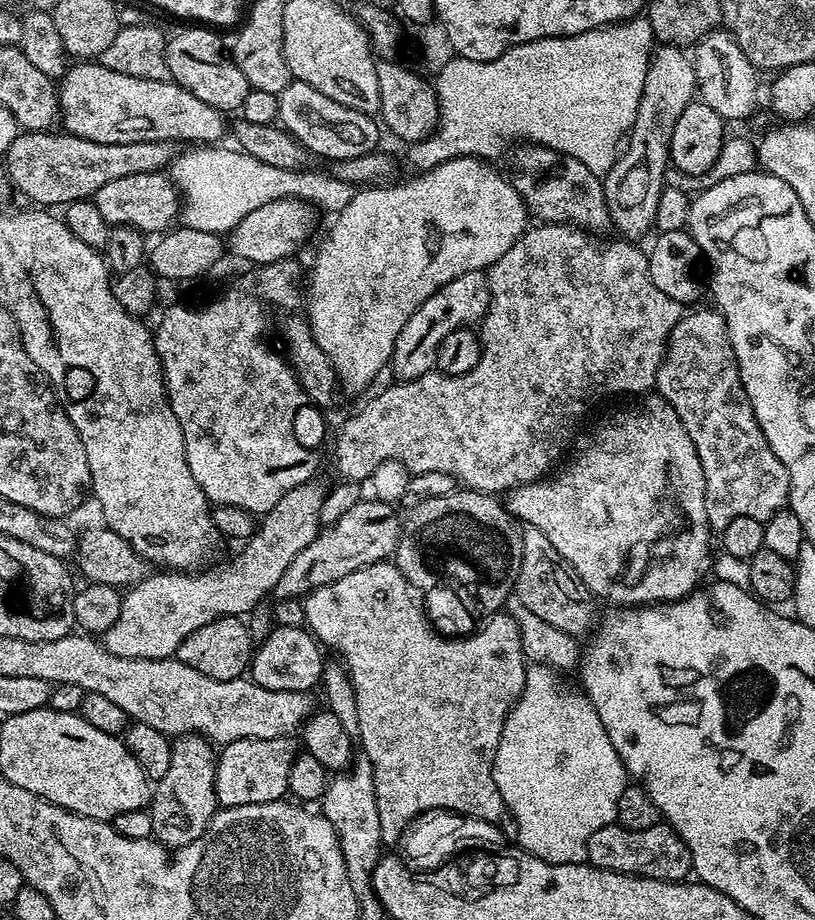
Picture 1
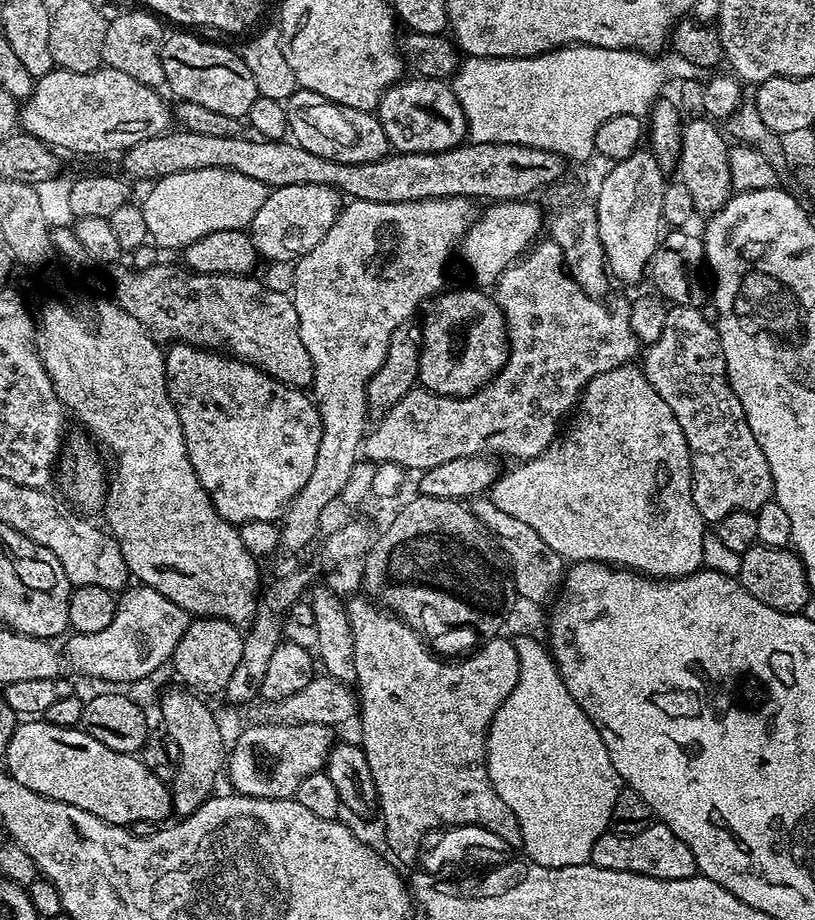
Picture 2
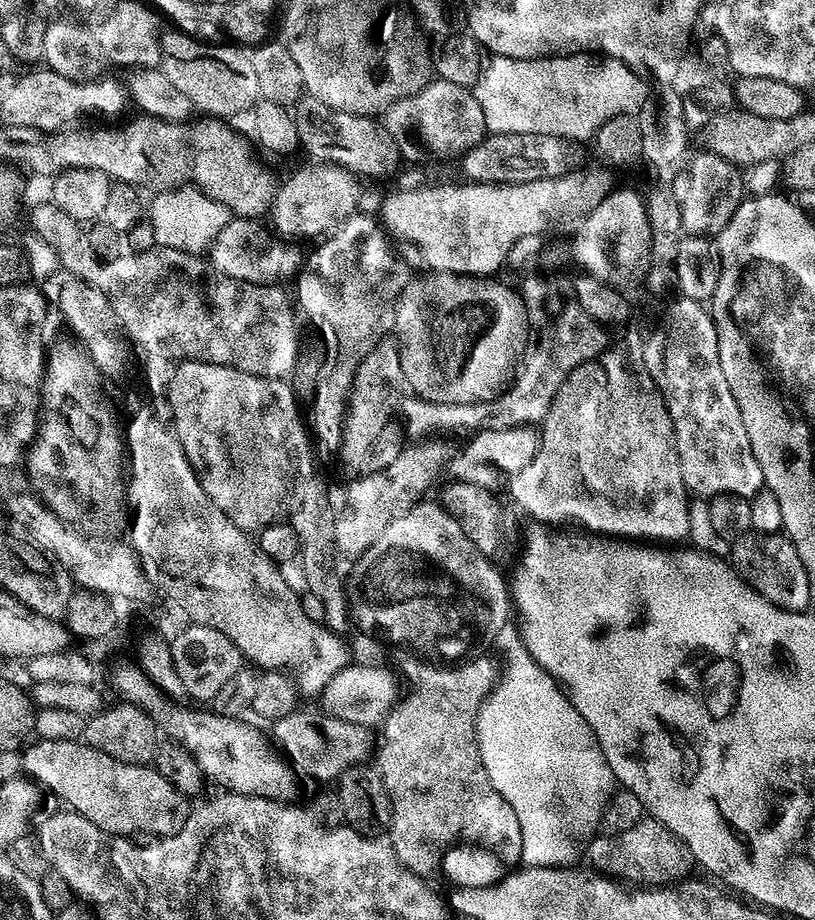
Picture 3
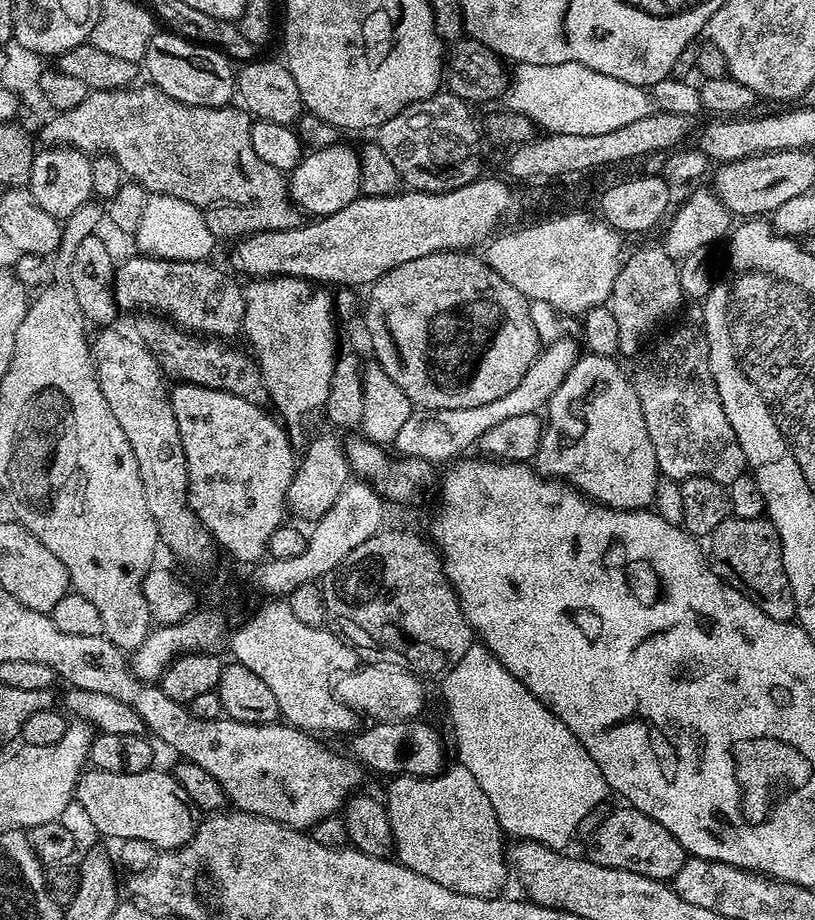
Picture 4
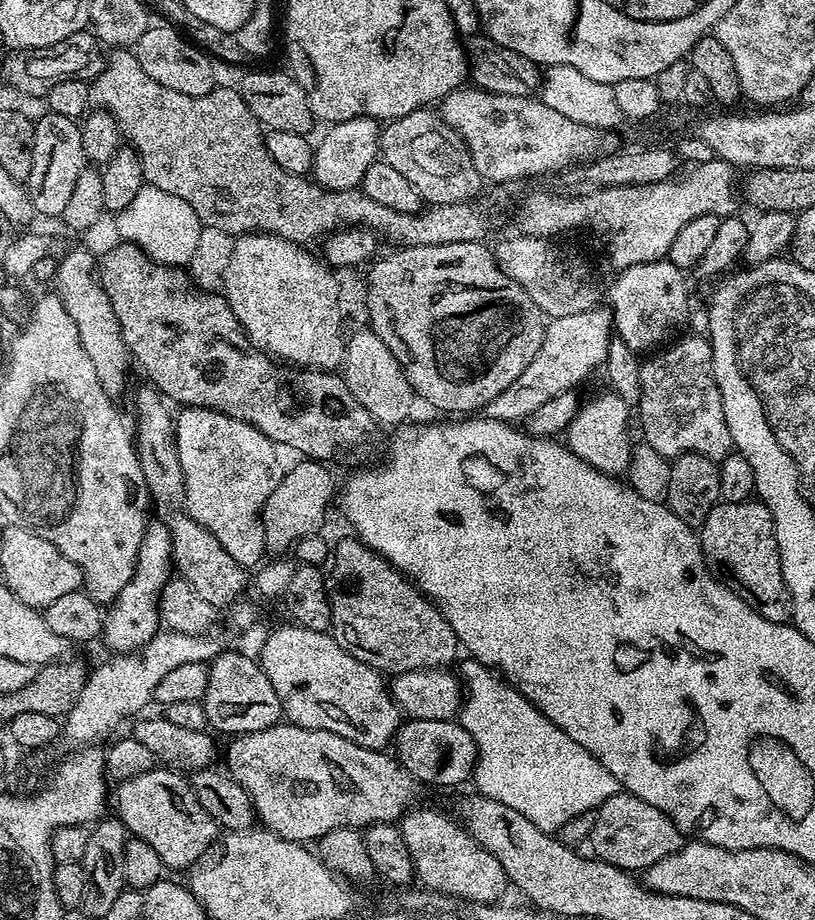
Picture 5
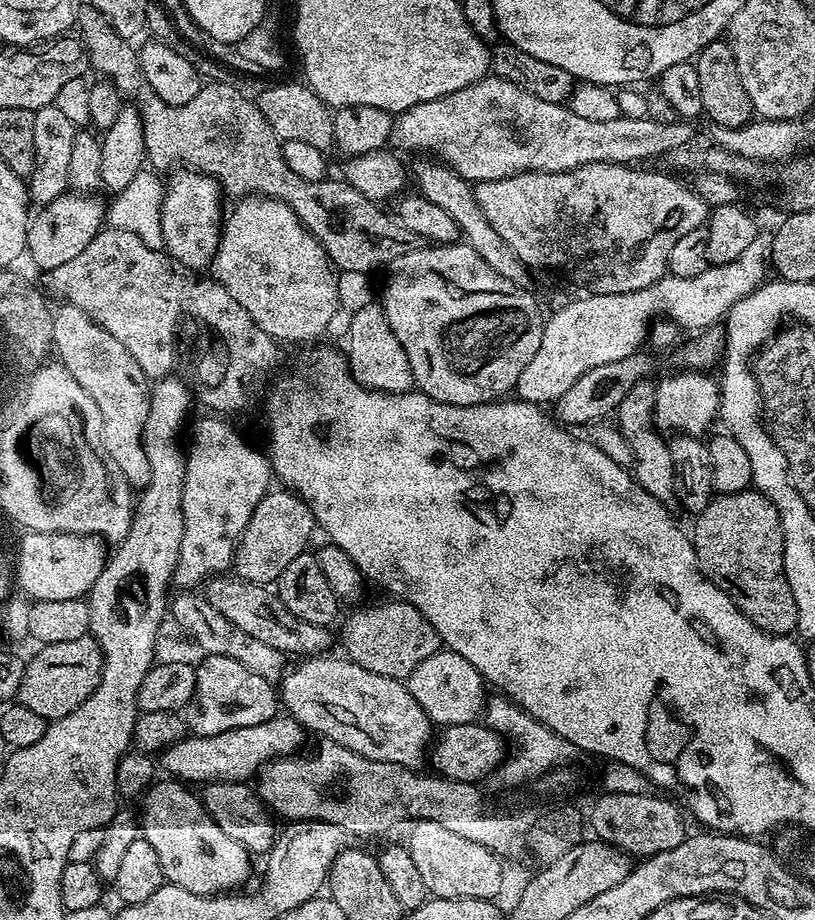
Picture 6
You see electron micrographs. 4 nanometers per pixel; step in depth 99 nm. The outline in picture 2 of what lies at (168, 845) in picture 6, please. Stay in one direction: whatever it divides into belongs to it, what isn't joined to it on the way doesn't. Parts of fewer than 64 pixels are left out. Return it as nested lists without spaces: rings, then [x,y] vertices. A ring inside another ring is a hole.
[[[28,718],[23,722],[17,723],[14,734],[8,743],[8,755],[6,757],[6,771],[9,776],[12,776],[18,782],[22,782],[22,786],[32,788],[38,794],[42,794],[51,800],[58,802],[66,802],[70,806],[78,806],[78,810],[86,810],[90,814],[94,814],[98,818],[102,818],[108,824],[119,824],[121,826],[133,826],[138,822],[148,822],[153,826],[159,825],[161,822],[167,821],[168,815],[173,815],[172,793],[169,785],[165,781],[160,780],[152,771],[147,768],[144,761],[136,754],[122,754],[110,750],[110,746],[102,746],[102,742],[98,742],[98,738],[90,738],[90,734],[86,734],[83,728],[77,726],[75,728],[63,728],[62,726],[54,726],[49,720],[43,718]]]

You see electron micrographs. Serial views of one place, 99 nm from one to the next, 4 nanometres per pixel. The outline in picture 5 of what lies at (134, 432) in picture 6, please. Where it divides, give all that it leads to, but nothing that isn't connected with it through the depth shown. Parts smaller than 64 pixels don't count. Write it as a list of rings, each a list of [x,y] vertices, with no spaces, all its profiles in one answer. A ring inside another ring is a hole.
[[[76,248],[59,259],[56,275],[52,279],[54,294],[74,319],[78,328],[79,341],[86,356],[94,364],[94,370],[108,396],[116,398],[126,384],[126,370],[130,368],[130,357],[124,339],[121,337],[121,326],[114,314],[109,296],[100,286],[95,276],[96,258],[84,248]]]

